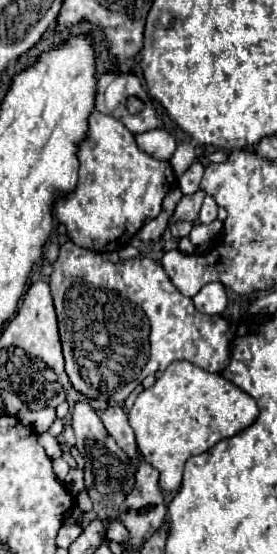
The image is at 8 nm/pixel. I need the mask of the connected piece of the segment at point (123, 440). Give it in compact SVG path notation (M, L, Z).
M109 406L109 408L101 414L101 422L103 422L105 430L109 432L109 436L113 436L115 442L117 442L129 456L133 456L133 454L137 452L133 428L129 426L127 414L125 414L119 406Z

